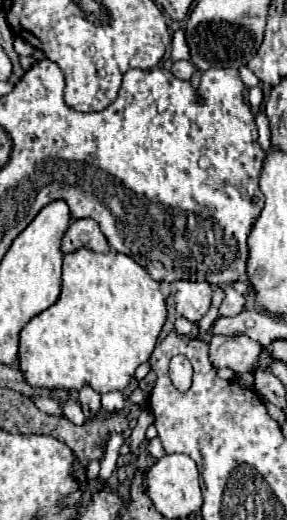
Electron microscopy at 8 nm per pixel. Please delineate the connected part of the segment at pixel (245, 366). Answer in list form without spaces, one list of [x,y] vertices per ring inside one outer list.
[[[214,335],[210,341],[210,363],[214,369],[228,367],[242,375],[254,369],[262,347],[246,335]]]

